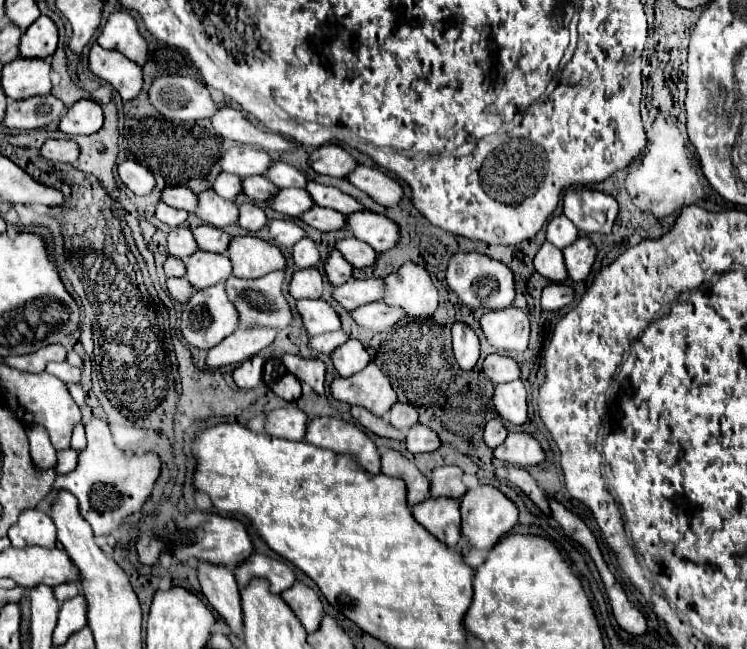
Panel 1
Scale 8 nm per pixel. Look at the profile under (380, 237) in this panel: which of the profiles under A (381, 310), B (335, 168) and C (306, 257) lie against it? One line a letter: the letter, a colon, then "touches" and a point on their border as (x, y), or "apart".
A: apart
B: apart
C: apart

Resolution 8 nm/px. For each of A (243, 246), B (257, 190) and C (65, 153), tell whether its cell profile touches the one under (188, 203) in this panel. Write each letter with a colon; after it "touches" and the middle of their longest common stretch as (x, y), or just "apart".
A: apart
B: apart
C: apart

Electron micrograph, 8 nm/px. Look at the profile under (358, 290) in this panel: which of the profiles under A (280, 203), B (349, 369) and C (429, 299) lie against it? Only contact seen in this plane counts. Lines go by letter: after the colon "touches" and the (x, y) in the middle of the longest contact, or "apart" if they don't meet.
A: apart
B: apart
C: touches (383, 288)

